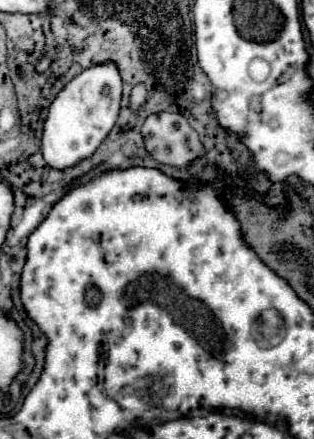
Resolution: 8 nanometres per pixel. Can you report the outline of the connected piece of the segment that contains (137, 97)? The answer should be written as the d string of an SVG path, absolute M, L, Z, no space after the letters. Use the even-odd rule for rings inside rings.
M137 84L131 90L130 93L130 107L132 110L138 110L138 108L145 102L147 97L147 89L145 84Z

